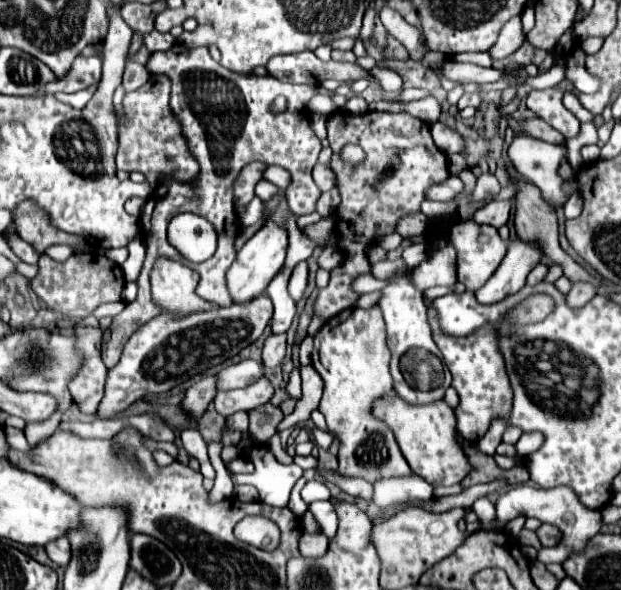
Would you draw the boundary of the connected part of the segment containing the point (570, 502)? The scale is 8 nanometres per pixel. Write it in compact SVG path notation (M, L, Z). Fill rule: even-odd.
M515 485L515 487L509 487L507 491L499 493L499 497L495 501L495 511L497 511L497 519L505 521L505 523L523 515L523 517L537 517L541 523L551 523L561 531L561 541L557 543L557 547L541 549L541 553L537 555L537 559L541 563L563 563L567 559L567 555L585 551L587 543L599 533L599 529L603 525L601 513L583 507L579 503L577 495L569 487L555 487L551 491L545 491L545 489L537 489L531 485Z

